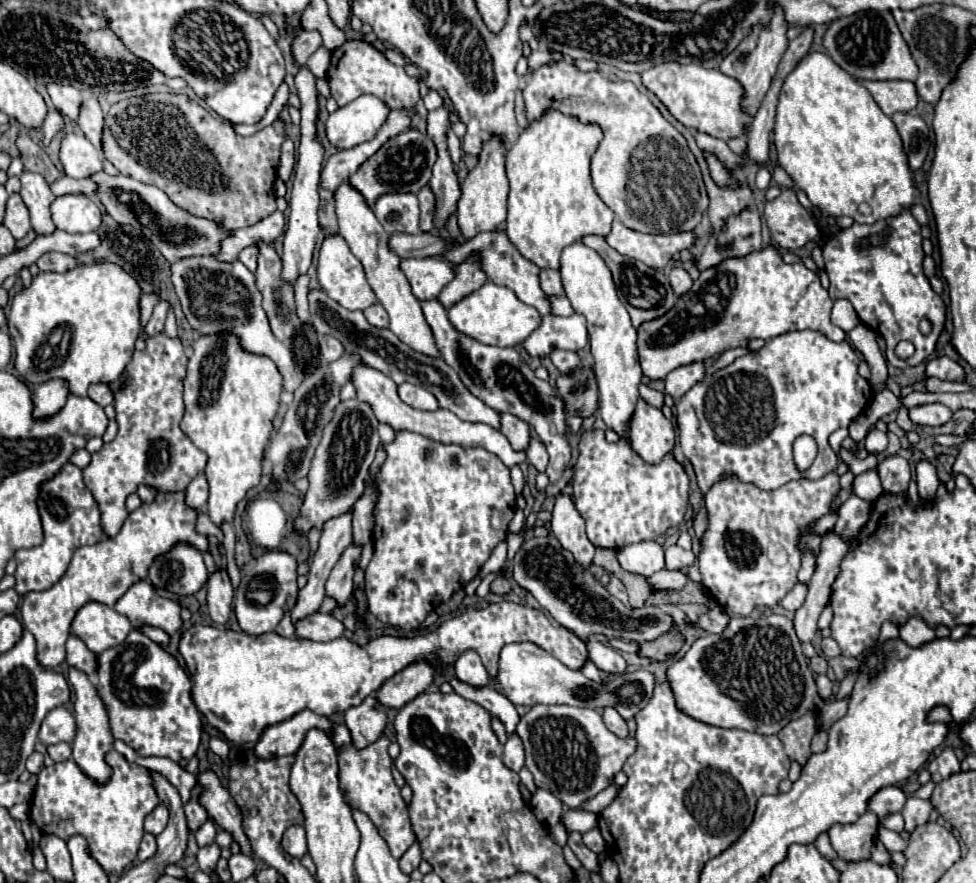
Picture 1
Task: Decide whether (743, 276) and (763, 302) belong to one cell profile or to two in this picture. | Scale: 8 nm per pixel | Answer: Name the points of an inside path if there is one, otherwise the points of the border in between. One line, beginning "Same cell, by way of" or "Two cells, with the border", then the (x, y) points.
Same cell, by way of (743, 297)

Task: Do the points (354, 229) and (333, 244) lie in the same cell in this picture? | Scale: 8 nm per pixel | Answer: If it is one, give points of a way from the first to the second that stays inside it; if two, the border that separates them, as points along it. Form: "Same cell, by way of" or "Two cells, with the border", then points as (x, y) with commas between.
Two cells, with the border (338, 233), (346, 240), (347, 246), (350, 246), (350, 251), (355, 255), (355, 258), (358, 258), (359, 262), (362, 263), (367, 282), (370, 286)

